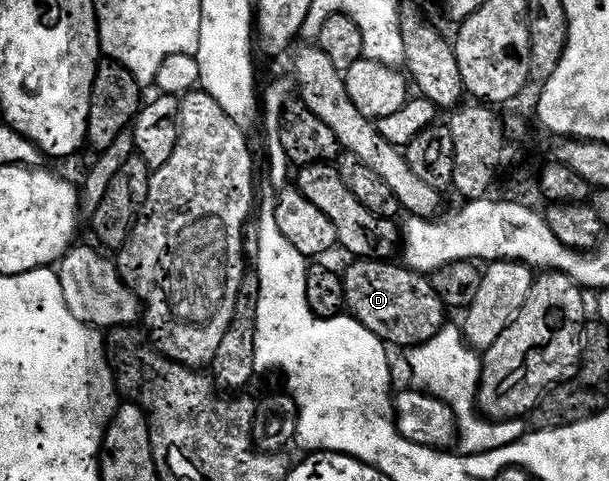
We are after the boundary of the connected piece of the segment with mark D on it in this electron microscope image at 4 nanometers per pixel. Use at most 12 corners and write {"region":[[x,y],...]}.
{"region":[[353,260],[345,305],[390,347],[447,325],[432,281],[393,260]]}

